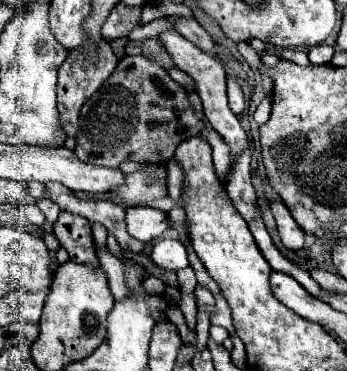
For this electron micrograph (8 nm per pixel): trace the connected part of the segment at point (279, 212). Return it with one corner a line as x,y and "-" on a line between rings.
270,203
272,207
272,215
276,219
276,225
278,225
278,233
280,233
280,239
282,243
292,249
292,251
300,251
304,249
304,239
306,239
306,233
298,227
298,223
294,221
294,217
290,215
290,211
286,209
284,203

